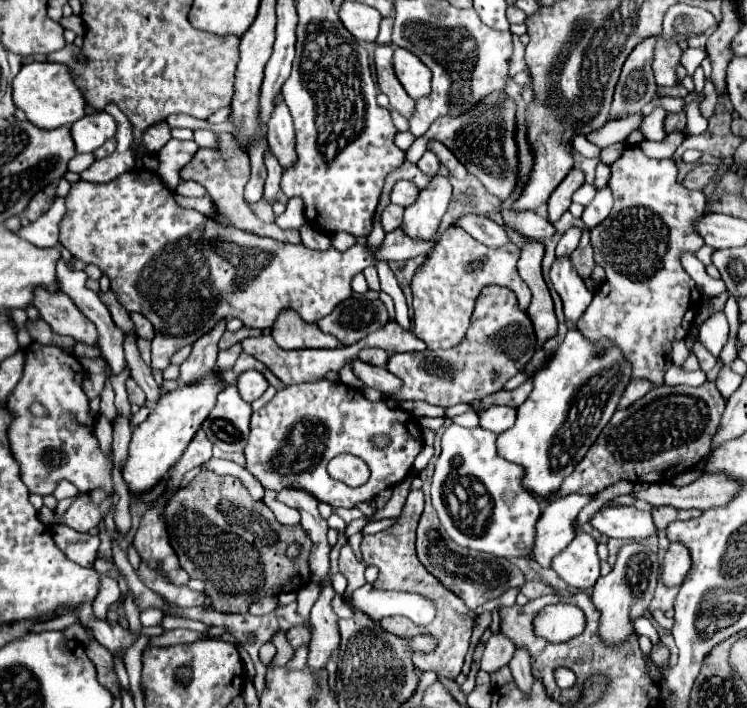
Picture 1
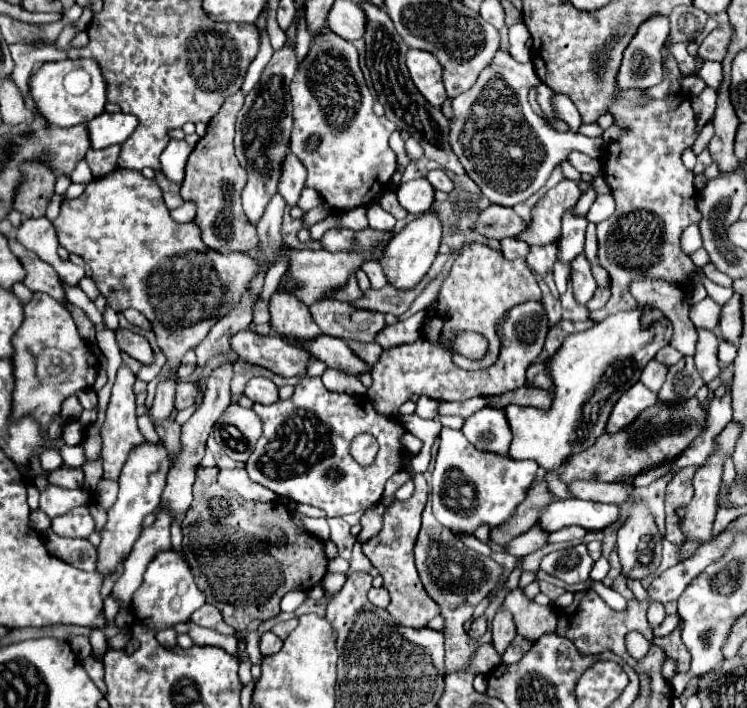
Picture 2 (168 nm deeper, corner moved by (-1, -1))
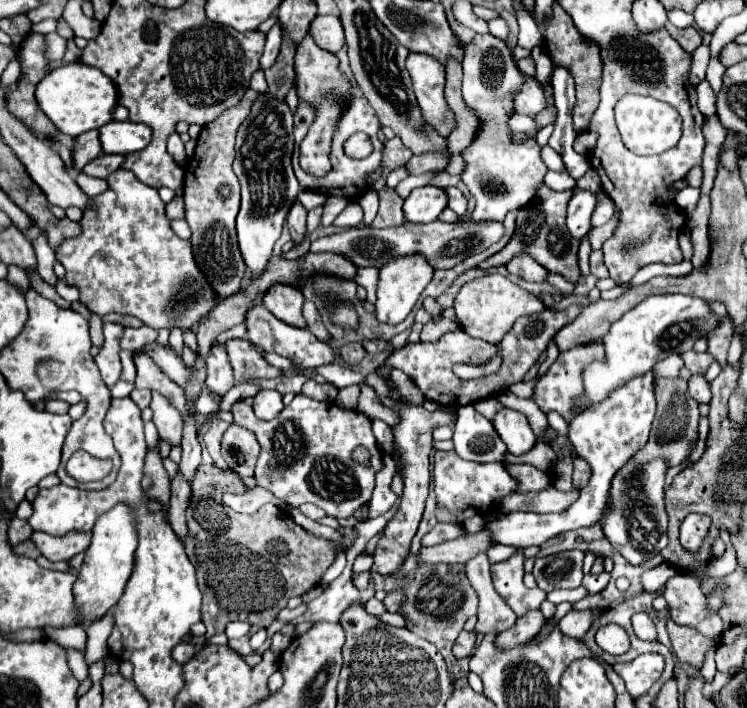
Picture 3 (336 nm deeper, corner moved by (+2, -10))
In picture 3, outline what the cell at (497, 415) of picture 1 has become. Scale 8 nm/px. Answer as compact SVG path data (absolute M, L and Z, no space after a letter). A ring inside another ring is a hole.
M458 407L458 421L454 425L454 449L462 459L480 463L504 463L508 453L492 421L474 411L474 407Z

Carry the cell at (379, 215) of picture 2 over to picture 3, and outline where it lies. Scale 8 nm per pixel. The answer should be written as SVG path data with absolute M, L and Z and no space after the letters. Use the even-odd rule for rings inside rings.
M366 191L366 195L362 195L356 201L364 209L364 225L372 225L372 219L376 217L376 211L378 211L378 193L376 191Z

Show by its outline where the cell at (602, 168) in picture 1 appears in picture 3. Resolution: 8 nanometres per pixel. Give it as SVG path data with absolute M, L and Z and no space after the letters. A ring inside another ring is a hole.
M548 171L544 182L555 191L571 190L576 186L576 181L567 172Z

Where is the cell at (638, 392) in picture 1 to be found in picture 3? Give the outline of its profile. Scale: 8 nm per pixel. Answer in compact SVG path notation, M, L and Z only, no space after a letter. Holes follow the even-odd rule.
M670 355L670 357L666 357L666 359L662 359L662 361L658 361L654 365L652 375L654 375L654 379L660 379L660 377L676 377L682 365L684 363L682 363L680 355Z

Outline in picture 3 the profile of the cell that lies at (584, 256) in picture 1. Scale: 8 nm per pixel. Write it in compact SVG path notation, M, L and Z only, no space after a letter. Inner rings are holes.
M612 217L606 225L602 225L602 227L594 227L594 229L590 231L588 237L590 237L590 247L592 247L592 251L596 251L596 249L602 247L602 243L612 235L614 227L616 227L616 217Z

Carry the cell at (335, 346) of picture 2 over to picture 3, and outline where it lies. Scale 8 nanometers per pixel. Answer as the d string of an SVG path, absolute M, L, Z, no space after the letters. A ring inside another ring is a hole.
M256 305L252 307L252 311L248 311L246 327L248 327L248 339L254 341L256 347L260 347L266 353L274 351L300 367L320 367L320 365L334 363L336 359L328 343L322 343L320 339L310 335L310 331L298 331L298 327L286 327L286 323L282 323L280 319L274 319L274 315L270 315L270 311L266 311L266 307L262 305Z

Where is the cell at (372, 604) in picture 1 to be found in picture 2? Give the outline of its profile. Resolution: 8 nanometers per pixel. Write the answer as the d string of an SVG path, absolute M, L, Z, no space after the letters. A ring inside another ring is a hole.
M371 588L369 590L369 600L371 600L371 604L375 604L379 608L387 608L389 592L385 588Z

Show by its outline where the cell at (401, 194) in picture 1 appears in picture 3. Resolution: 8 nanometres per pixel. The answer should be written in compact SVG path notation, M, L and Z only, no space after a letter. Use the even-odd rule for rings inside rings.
M426 185L414 189L404 199L404 217L412 223L430 223L436 221L442 209L446 207L446 193L438 187Z

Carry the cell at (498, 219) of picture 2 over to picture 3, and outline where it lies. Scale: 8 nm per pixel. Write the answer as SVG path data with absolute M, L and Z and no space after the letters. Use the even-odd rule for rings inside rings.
M464 219L458 223L442 223L442 221L432 221L428 225L416 225L416 223L404 223L400 227L390 227L390 229L374 229L374 227L352 227L342 233L334 233L328 237L320 237L312 241L310 251L312 253L338 253L346 259L350 259L356 267L382 267L382 263L406 255L406 253L424 253L434 269L448 269L460 263L460 259L466 259L474 253L484 251L486 247L498 243L504 235L504 225L500 221L472 221Z

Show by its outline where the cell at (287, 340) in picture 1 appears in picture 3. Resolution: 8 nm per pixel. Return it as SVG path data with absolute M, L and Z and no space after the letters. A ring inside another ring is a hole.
M274 285L262 299L262 305L280 321L306 329L306 321L302 317L302 303L304 295L292 285Z

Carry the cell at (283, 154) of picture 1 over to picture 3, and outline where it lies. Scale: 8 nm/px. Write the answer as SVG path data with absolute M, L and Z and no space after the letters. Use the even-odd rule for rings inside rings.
M296 199L288 211L288 217L286 217L286 225L290 229L290 235L292 235L292 241L298 243L302 241L304 237L304 231L306 231L306 209L302 207L302 203Z

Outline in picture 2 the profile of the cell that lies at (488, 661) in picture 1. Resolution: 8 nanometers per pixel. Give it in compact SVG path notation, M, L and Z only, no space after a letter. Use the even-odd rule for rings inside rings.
M497 608L495 612L495 618L491 622L491 630L493 630L493 644L499 652L503 652L509 642L515 638L515 622L513 622L513 616L509 614L509 610L503 610L503 608Z

